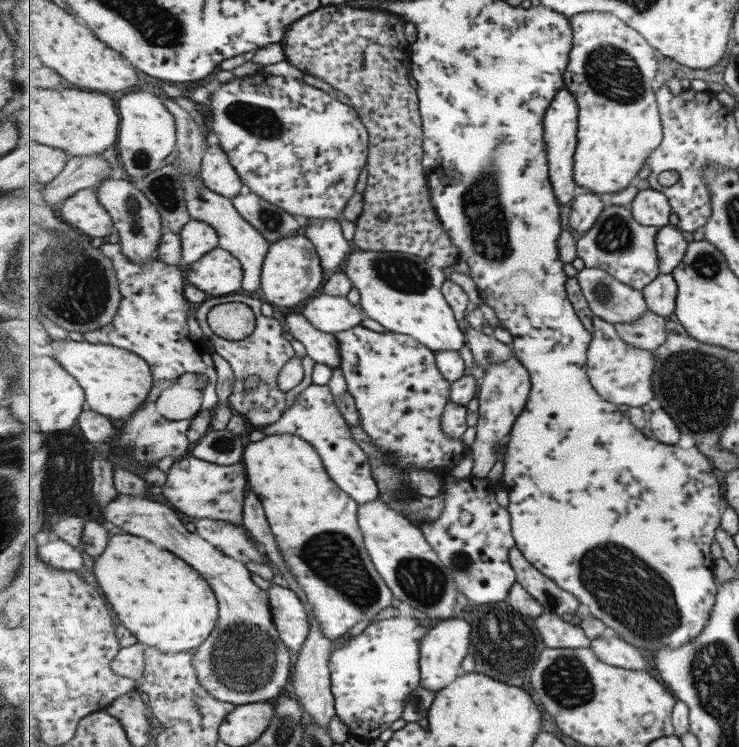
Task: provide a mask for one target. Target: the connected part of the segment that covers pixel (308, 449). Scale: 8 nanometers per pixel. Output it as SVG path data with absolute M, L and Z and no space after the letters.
M289 433L267 436L267 438L259 440L259 442L251 442L251 444L245 448L243 460L245 460L245 466L247 466L247 476L249 476L249 482L251 482L251 490L255 490L255 494L261 498L261 502L263 502L263 506L265 506L265 512L267 512L267 518L269 518L268 521L269 524L271 524L270 527L278 540L278 547L281 549L287 564L296 574L297 580L306 590L309 602L312 604L312 609L314 610L314 615L316 616L316 619L321 621L324 633L332 641L349 635L350 630L356 624L359 624L359 622L363 622L363 620L370 620L370 622L373 622L373 620L377 618L379 612L383 612L385 608L389 608L389 606L393 604L393 598L395 598L394 591L391 590L391 587L385 582L382 574L377 570L377 567L367 550L362 527L358 521L358 502L354 498L351 498L350 494L341 490L334 480L331 479L321 455L310 442L307 442L307 439Z

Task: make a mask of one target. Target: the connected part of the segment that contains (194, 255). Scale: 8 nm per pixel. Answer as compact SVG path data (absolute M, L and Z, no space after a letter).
M191 220L180 233L182 244L181 270L185 271L189 266L198 262L200 258L206 256L211 250L219 247L219 233L211 225Z

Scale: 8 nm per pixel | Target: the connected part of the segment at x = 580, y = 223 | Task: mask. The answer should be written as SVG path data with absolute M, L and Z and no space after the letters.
M589 192L577 195L570 208L570 226L579 238L583 237L603 214L605 202L597 193Z

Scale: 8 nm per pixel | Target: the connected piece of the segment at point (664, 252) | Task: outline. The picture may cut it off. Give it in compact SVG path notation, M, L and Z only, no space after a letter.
M673 226L661 227L658 233L658 258L662 274L672 274L683 259L689 242L681 234L681 229Z

